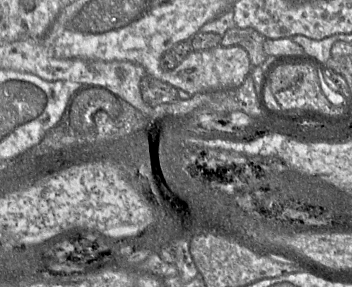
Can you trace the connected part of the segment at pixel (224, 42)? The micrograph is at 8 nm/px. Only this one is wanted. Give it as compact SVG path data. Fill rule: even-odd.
M234 27L221 37L220 45L227 47L238 45L244 48L252 66L260 66L267 58L263 44L265 37L253 28Z

